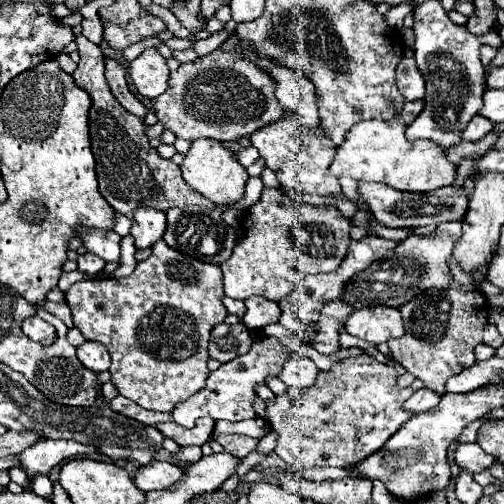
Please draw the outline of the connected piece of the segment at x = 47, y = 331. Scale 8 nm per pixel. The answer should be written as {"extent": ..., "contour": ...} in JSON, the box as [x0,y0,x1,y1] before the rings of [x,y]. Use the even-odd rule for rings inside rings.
{"extent":[23,315,57,343],"contour":[[[33,315],[33,317],[29,317],[29,319],[23,321],[23,333],[25,333],[31,341],[37,341],[37,343],[41,343],[41,341],[45,341],[45,339],[55,339],[55,337],[57,337],[55,327],[49,325],[49,323],[45,323],[45,321],[39,319],[37,315]]]}

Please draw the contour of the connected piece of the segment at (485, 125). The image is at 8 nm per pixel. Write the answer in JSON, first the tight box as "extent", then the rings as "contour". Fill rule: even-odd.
{"extent":[461,115,493,141],"contour":[[[475,115],[475,117],[467,123],[465,131],[461,133],[461,139],[465,139],[465,141],[479,141],[479,139],[483,139],[491,129],[493,129],[493,123],[489,123],[489,119]]]}

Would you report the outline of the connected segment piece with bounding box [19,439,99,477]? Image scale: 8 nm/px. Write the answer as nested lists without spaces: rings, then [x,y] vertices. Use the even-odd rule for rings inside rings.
[[[39,441],[33,447],[19,453],[21,467],[27,471],[29,477],[35,473],[49,473],[55,465],[63,463],[71,457],[93,457],[99,455],[99,451],[93,445],[83,445],[77,441]]]

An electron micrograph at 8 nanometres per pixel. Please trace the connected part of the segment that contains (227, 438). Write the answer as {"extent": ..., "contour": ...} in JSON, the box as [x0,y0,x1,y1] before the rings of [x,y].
{"extent":[215,435,257,459],"contour":[[[215,435],[215,441],[219,441],[227,453],[237,455],[239,459],[249,455],[257,447],[257,439],[245,435]]]}

